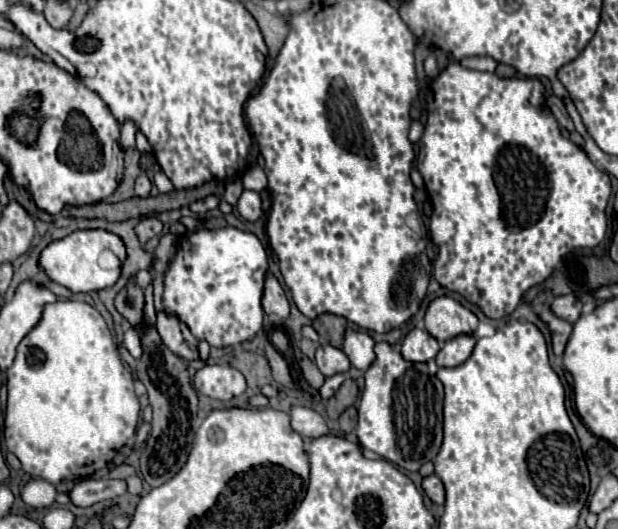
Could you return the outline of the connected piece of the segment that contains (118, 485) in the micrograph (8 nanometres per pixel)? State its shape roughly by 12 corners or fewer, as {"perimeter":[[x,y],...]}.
{"perimeter":[[82,479],[74,505],[90,507],[126,493],[124,479]]}

